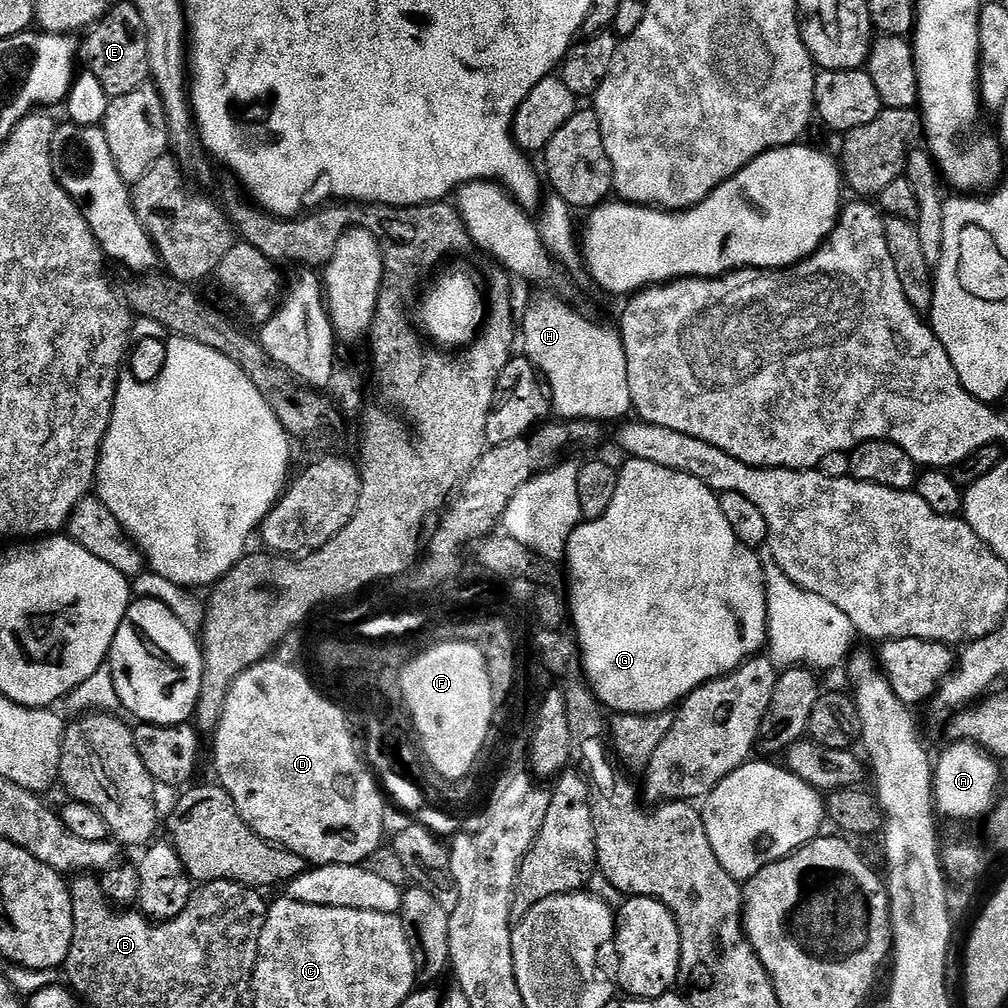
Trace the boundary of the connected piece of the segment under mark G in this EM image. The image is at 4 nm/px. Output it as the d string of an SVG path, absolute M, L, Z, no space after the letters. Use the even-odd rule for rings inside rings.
M630 458L618 470L618 490L614 490L614 502L602 518L577 524L576 531L568 539L566 553L566 580L572 584L570 620L576 623L574 635L580 645L584 679L605 709L613 708L616 714L631 714L636 718L648 718L675 709L695 688L716 680L727 672L733 672L745 660L751 660L765 647L768 639L768 603L764 585L764 568L753 549L739 540L726 515L722 512L720 497L698 478L670 470L666 466L654 466L654 462L642 462Z

